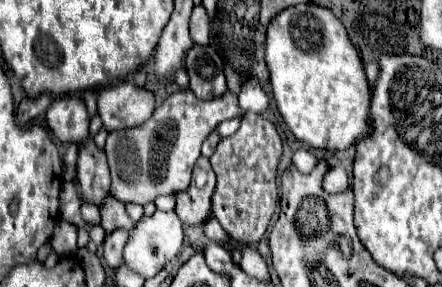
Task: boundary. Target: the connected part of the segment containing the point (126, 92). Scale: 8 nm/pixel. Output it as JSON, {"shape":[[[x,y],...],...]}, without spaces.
{"shape":[[[123,80],[103,88],[97,104],[103,128],[115,132],[143,124],[155,108],[155,98],[149,90],[141,90],[133,82]]]}

